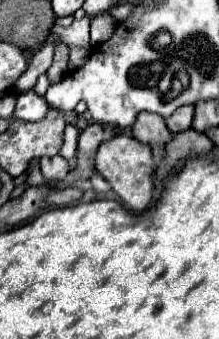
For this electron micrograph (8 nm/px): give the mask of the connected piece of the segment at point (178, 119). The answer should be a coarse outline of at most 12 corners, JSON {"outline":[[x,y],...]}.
{"outline":[[181,106],[171,118],[167,128],[173,134],[191,128],[195,106]]}

